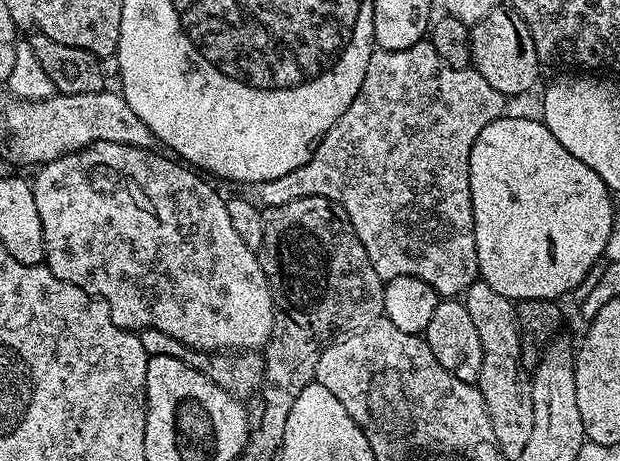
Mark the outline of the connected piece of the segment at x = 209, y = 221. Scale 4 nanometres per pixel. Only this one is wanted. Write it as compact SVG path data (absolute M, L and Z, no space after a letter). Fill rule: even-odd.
M96 142L90 146L84 146L75 154L64 154L62 158L44 163L36 171L37 178L32 179L35 205L39 207L39 220L43 220L44 265L48 266L50 272L59 280L67 284L75 284L94 298L102 298L104 302L108 302L111 320L115 320L115 324L124 330L134 332L162 330L167 332L167 336L175 336L175 340L179 340L185 346L190 346L194 352L260 351L273 331L273 301L267 284L267 276L263 276L258 251L243 244L235 228L231 228L231 220L227 216L225 207L226 199L217 195L212 181L206 180L196 169L164 153L161 153L162 155L157 153L156 149L144 150L127 144Z

